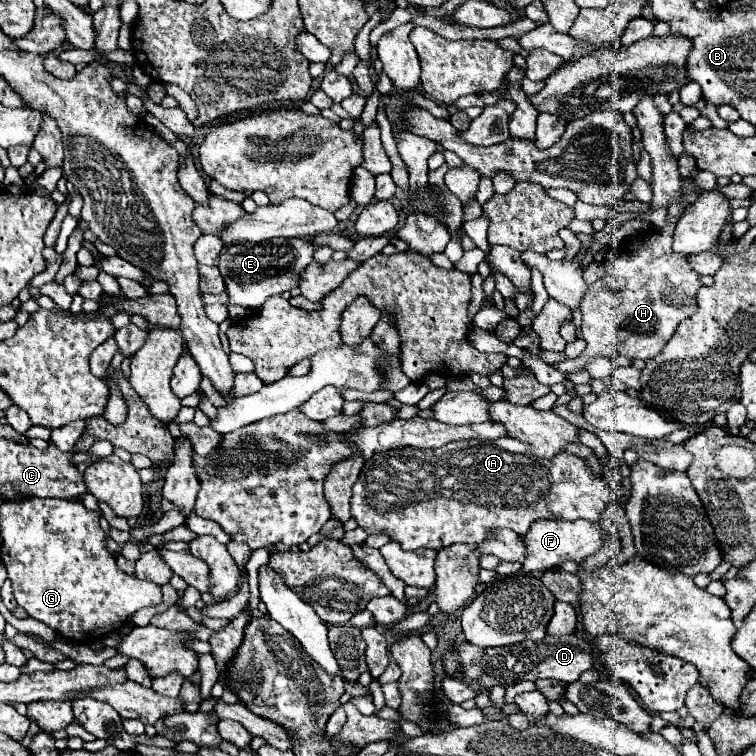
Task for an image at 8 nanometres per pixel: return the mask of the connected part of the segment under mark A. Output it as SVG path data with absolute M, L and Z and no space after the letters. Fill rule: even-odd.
M499 438L499 440L465 440L465 442L449 442L439 450L423 450L423 448L397 448L393 452L375 452L363 466L361 476L357 480L357 484L353 486L353 496L351 496L351 514L357 520L357 524L361 528L367 530L367 534L373 532L387 532L391 536L391 540L399 542L403 550L417 550L417 548L431 548L431 550L441 550L449 544L457 544L457 542L473 542L473 544L481 544L481 540L487 540L491 532L495 530L503 530L509 528L517 534L525 534L529 532L529 528L533 526L535 520L601 520L601 512L607 508L609 502L613 502L613 488L605 482L603 476L597 476L589 470L587 462L579 456L567 454L567 452L559 452L553 460L547 458L539 458L533 456L533 450L519 440L513 438Z

